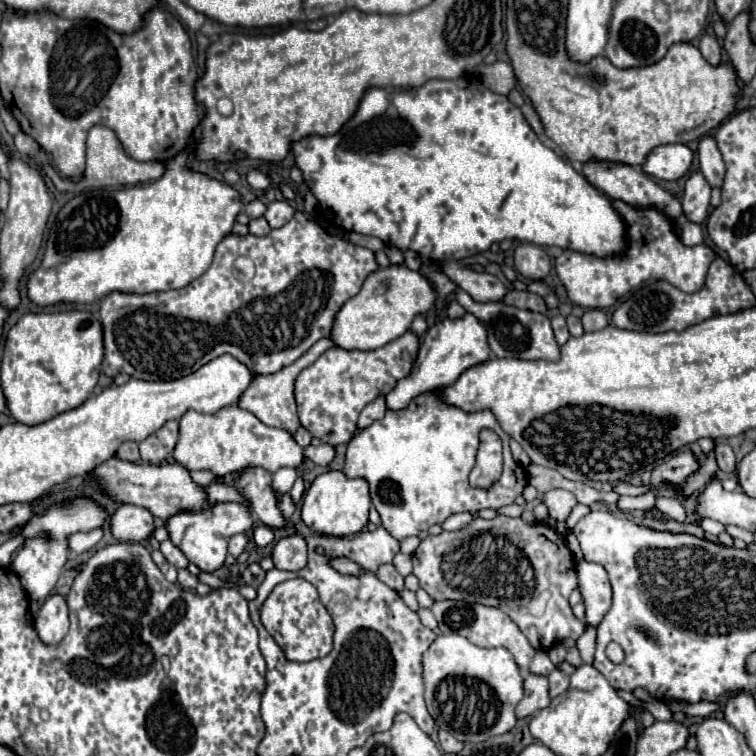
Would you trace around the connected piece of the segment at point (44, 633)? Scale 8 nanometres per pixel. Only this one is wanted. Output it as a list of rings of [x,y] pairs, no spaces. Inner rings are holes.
[[[50,595],[36,613],[36,621],[34,627],[38,631],[38,637],[48,643],[48,645],[56,645],[64,639],[64,635],[68,633],[68,605],[66,605],[66,597],[62,595]]]

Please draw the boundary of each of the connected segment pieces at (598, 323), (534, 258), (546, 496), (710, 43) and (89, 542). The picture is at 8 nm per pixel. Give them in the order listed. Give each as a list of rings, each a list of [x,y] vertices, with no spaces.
[[[590,309],[584,313],[582,323],[584,323],[584,331],[600,331],[608,327],[608,317],[600,309]]]
[[[520,243],[514,251],[514,267],[526,279],[544,279],[550,273],[548,253],[532,243]]]
[[[564,489],[544,491],[544,493],[542,493],[542,499],[544,499],[546,507],[548,507],[550,517],[554,517],[554,519],[558,519],[558,521],[564,521],[564,519],[570,515],[572,507],[578,503],[576,497],[574,497],[570,491],[564,491]]]
[[[704,35],[702,41],[700,41],[700,45],[698,45],[698,49],[700,49],[702,57],[704,57],[710,65],[718,65],[718,63],[720,63],[720,53],[722,53],[722,49],[720,49],[716,37]]]
[[[96,529],[96,531],[90,531],[90,533],[74,533],[70,537],[70,549],[74,553],[88,551],[88,549],[92,549],[102,539],[102,535],[104,535],[102,529]]]

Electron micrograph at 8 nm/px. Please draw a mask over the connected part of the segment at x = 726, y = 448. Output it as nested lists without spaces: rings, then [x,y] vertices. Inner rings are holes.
[[[718,441],[716,443],[716,463],[718,467],[724,471],[724,473],[734,473],[736,469],[736,457],[734,457],[734,451],[728,443],[724,441]]]

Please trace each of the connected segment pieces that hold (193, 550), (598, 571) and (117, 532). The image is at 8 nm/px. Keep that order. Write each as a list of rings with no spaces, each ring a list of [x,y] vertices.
[[[212,503],[202,513],[178,513],[166,521],[166,529],[170,533],[170,539],[176,547],[182,549],[182,553],[188,557],[190,563],[198,565],[200,571],[214,573],[220,569],[226,561],[226,545],[232,535],[238,531],[248,531],[252,527],[252,515],[246,507],[240,503]]]
[[[580,561],[578,585],[586,603],[586,623],[596,627],[612,603],[612,589],[610,589],[608,573],[602,565]]]
[[[122,505],[110,517],[112,535],[118,541],[144,541],[154,533],[154,517],[148,509],[138,505]]]

